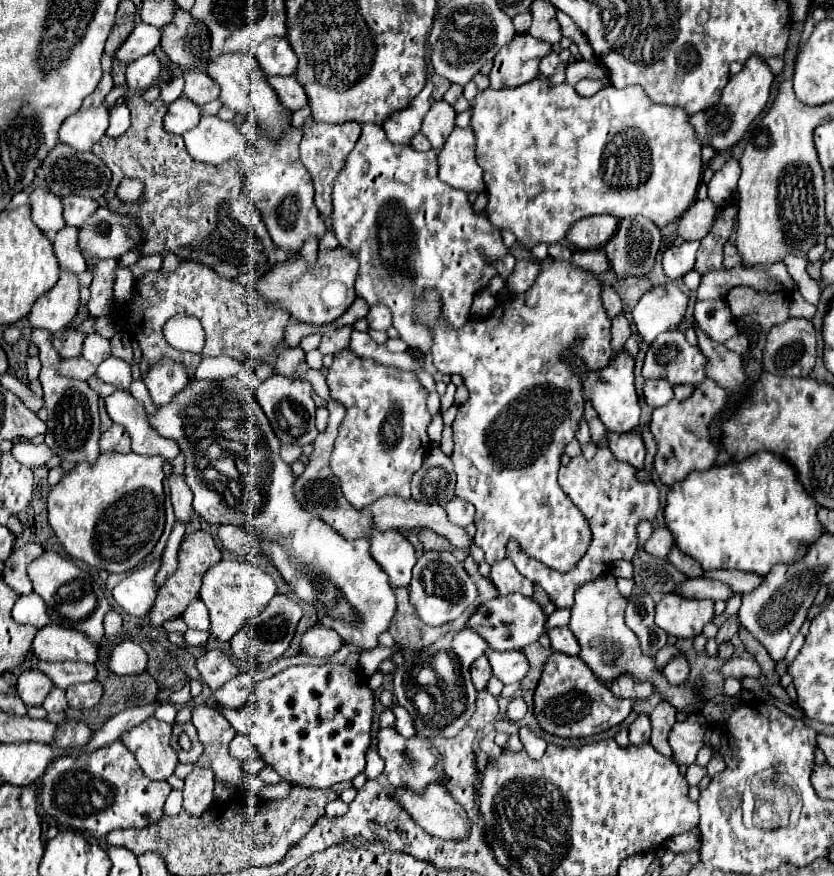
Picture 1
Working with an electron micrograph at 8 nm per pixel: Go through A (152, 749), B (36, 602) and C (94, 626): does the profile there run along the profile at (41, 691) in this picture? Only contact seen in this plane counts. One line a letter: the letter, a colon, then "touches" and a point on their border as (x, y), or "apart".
A: apart
B: apart
C: apart

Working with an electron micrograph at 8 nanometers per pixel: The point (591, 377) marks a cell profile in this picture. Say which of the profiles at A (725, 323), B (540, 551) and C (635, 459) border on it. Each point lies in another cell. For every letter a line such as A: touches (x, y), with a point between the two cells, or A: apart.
A: apart
B: touches (583, 363)
C: touches (620, 433)

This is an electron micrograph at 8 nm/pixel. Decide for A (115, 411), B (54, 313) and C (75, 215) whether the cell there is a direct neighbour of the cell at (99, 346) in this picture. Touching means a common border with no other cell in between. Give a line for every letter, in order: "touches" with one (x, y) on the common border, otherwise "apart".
A: apart
B: apart
C: apart

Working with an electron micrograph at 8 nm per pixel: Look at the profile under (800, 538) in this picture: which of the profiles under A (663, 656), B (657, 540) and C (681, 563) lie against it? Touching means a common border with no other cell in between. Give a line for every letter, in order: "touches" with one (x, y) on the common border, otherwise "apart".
A: apart
B: touches (671, 533)
C: touches (690, 556)

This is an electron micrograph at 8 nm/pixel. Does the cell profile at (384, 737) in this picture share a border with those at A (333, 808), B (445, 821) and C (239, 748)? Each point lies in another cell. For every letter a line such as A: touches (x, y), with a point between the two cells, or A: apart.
A: apart
B: touches (417, 791)
C: apart

